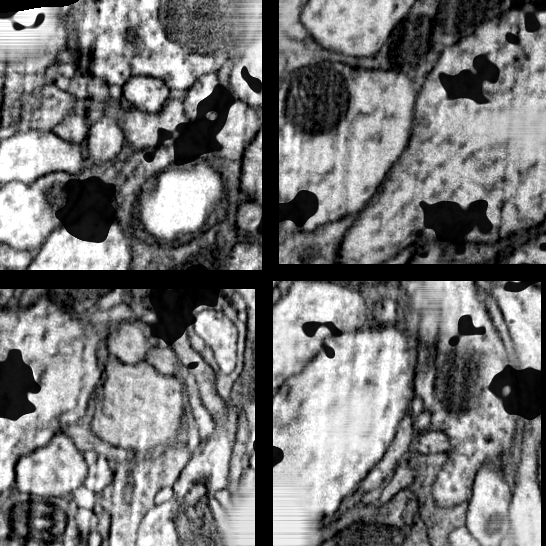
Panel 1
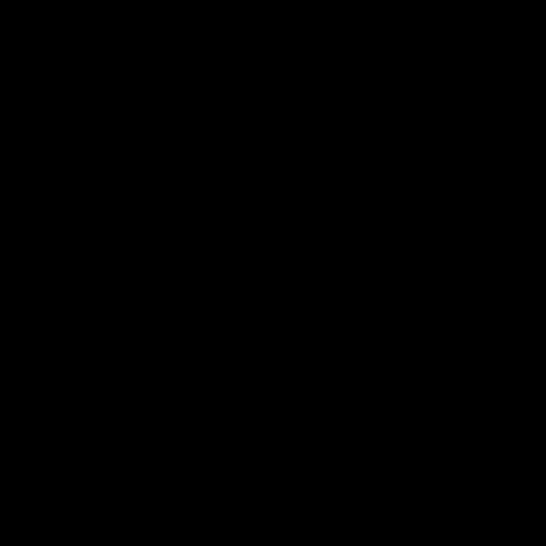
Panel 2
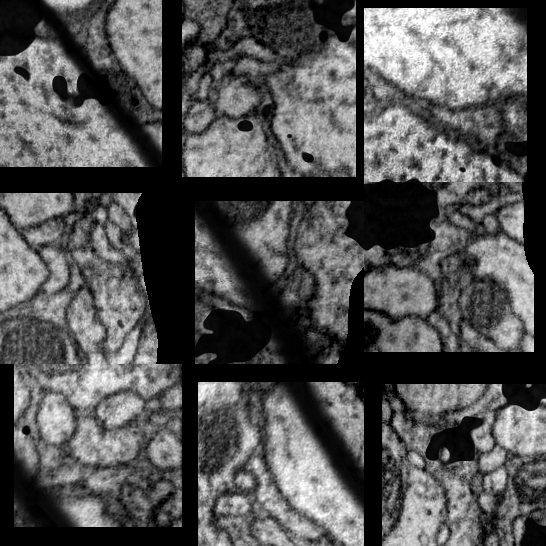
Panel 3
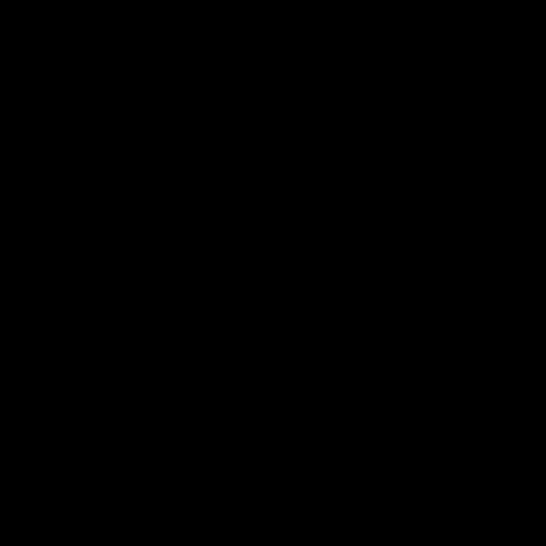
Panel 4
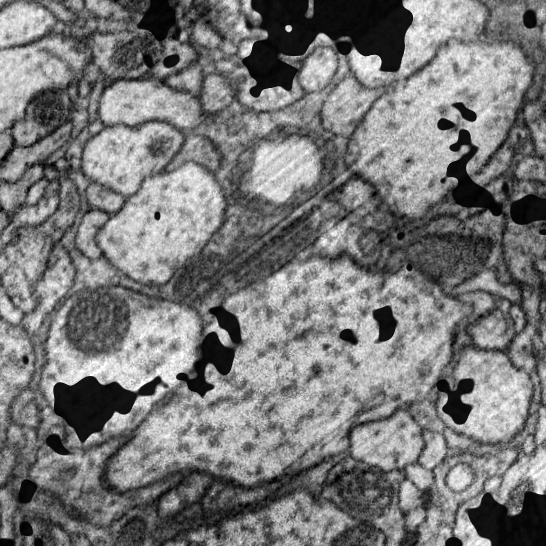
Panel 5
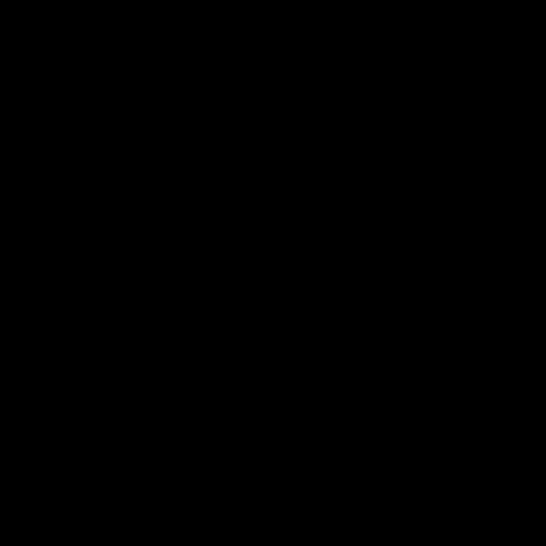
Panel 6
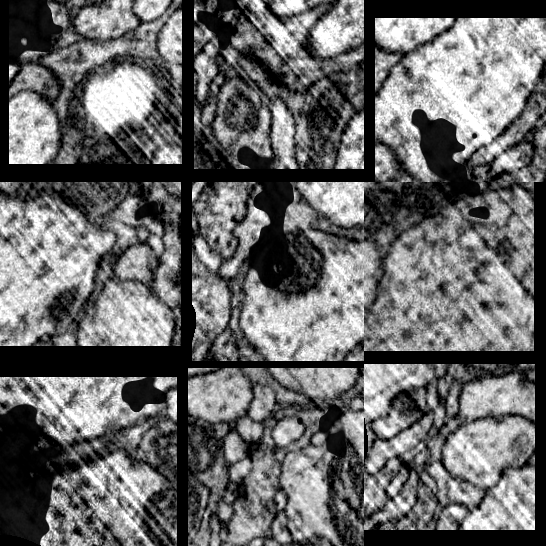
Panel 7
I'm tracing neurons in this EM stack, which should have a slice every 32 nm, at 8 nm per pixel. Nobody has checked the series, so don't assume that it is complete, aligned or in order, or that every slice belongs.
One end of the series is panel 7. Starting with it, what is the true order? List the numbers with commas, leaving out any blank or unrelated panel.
7, 5, 3, 1

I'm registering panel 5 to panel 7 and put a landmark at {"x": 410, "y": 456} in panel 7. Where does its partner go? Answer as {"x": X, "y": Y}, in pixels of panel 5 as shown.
{"x": 52, "y": 161}

